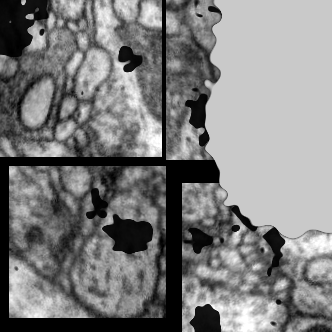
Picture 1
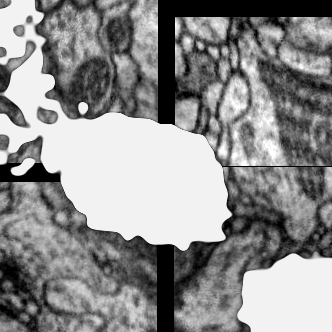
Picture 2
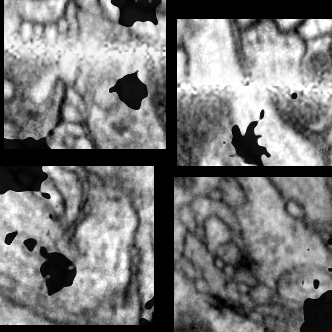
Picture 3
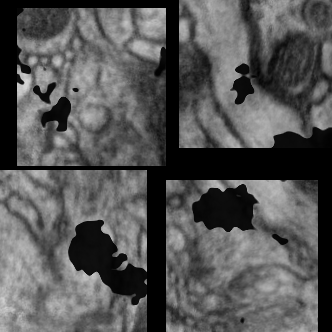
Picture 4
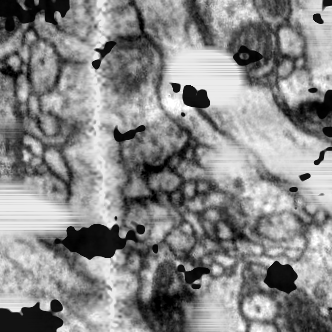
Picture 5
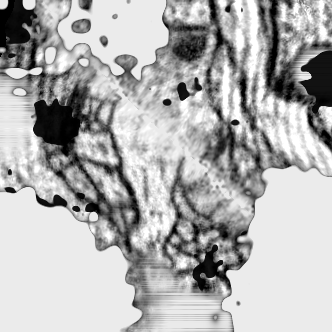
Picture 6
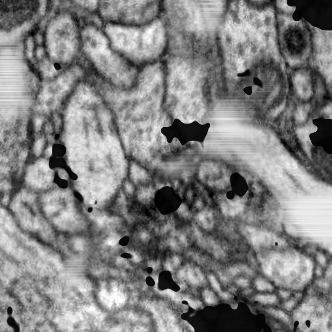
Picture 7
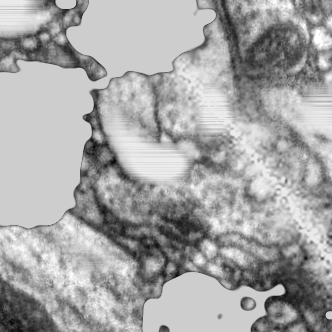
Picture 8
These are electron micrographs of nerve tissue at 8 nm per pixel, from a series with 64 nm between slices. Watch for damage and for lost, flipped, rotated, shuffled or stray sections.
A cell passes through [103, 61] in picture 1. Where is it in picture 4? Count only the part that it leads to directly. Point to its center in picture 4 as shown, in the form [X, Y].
[83, 76]

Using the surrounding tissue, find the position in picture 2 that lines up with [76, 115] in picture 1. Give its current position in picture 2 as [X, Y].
[219, 150]

